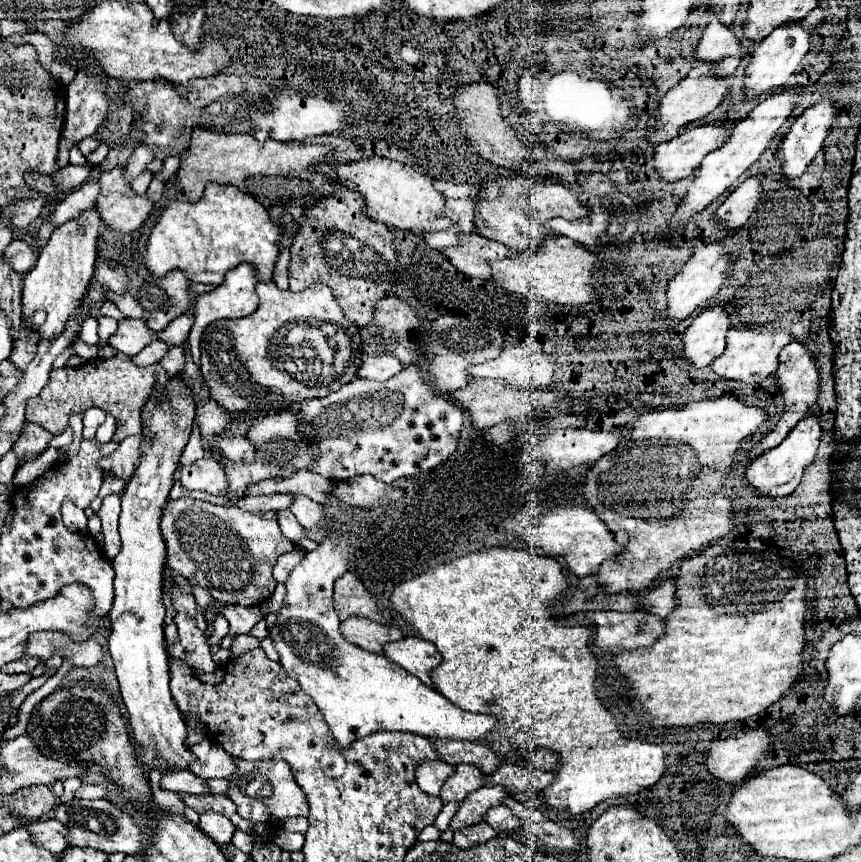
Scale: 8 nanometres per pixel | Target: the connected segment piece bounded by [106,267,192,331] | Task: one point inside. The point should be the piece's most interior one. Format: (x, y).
(157, 301)

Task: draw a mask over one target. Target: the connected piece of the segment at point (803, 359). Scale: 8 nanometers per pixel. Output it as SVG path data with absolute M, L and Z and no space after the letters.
M790 343L782 349L780 357L778 357L778 369L774 373L774 379L776 379L776 385L780 389L780 395L784 397L784 413L782 413L782 419L776 423L776 427L760 441L756 443L750 453L748 453L748 461L754 461L756 457L760 457L762 453L770 451L770 447L774 445L780 445L788 433L796 427L796 423L806 417L808 409L816 403L818 399L818 391L820 391L820 385L818 385L818 371L816 371L816 359L810 357L808 353L808 347L806 345L798 345L798 343Z

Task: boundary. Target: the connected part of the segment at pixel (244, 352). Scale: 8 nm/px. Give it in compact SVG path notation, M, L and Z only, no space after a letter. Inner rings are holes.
M258 283L256 285L256 293L258 293L258 299L260 299L260 305L258 309L248 315L248 317L240 317L240 319L222 319L222 321L214 321L210 323L206 329L204 329L204 335L202 335L202 357L200 357L200 373L208 385L208 391L210 391L210 399L214 399L218 405L222 405L226 411L240 411L240 409L258 409L258 411L284 411L288 405L292 405L294 401L302 401L302 399L312 399L312 397L322 397L322 395L328 395L330 391L338 391L342 385L350 383L354 377L356 377L356 371L362 363L362 353L358 351L358 343L360 343L360 335L358 335L358 327L354 323L350 323L340 307L338 307L338 301L334 299L332 291L326 287L326 285L316 285L312 289L304 289L300 293L292 293L292 291L280 291L274 283ZM324 323L332 323L332 325L338 325L338 339L336 343L332 343L332 339L328 341L324 331L322 331L322 325Z

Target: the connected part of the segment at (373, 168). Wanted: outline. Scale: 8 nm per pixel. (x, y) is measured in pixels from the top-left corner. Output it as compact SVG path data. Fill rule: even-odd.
M374 155L370 159L332 165L332 169L338 173L342 181L348 181L356 187L356 191L364 197L366 213L372 219L384 223L386 227L424 233L424 231L442 231L452 225L450 219L442 217L444 197L434 189L432 179L410 169L408 165Z

